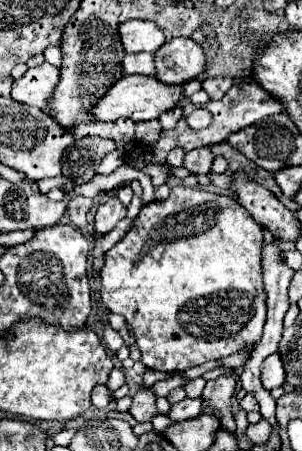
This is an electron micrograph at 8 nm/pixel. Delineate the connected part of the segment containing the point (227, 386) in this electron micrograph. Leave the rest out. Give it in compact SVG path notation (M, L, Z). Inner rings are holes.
M239 375L217 377L213 381L207 381L207 385L203 389L205 403L215 407L215 409L219 409L223 429L229 431L229 433L235 433L235 419L233 419L233 413L231 413L231 395L235 393L237 377Z

